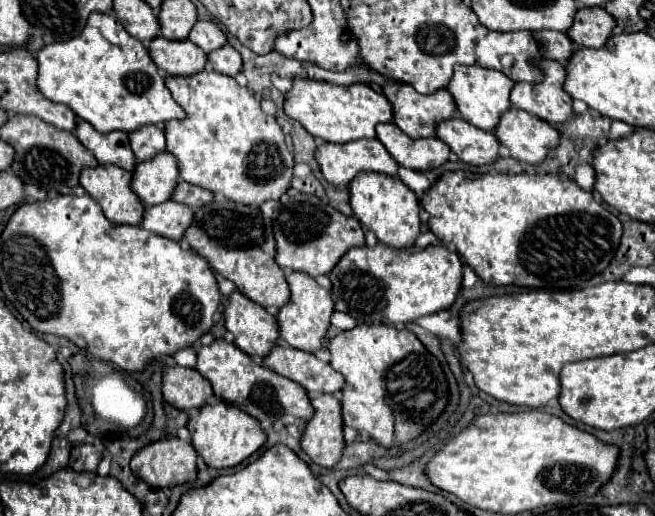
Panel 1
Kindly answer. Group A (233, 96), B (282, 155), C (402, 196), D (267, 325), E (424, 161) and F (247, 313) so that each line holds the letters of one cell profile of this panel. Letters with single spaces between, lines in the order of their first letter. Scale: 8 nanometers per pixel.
A B
C
D F
E

